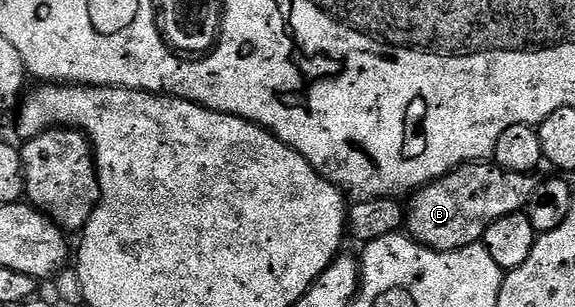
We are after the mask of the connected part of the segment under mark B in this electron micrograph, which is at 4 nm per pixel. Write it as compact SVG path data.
M496 162L461 164L458 168L451 169L446 176L424 184L408 197L405 228L414 240L436 252L454 252L472 244L482 243L489 227L499 222L499 218L507 218L511 214L528 209L531 194L535 194L538 183L538 177L532 172L512 172L500 168Z

